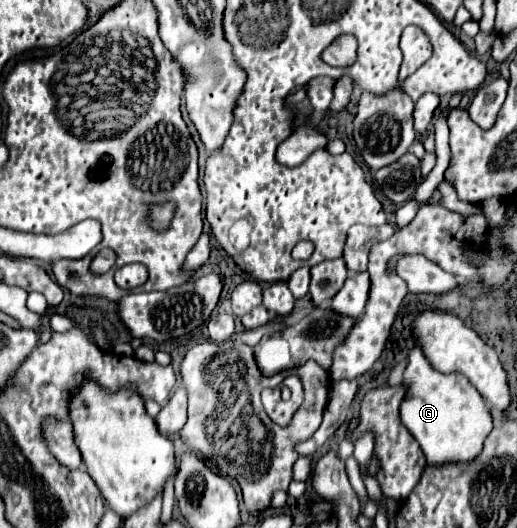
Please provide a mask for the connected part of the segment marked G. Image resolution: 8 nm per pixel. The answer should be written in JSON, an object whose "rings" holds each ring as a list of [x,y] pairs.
{"rings":[[[414,346],[408,352],[402,384],[406,394],[400,404],[400,420],[424,450],[428,464],[472,460],[482,450],[482,442],[492,430],[492,416],[466,376],[460,376],[460,372],[436,372],[422,350]]]}

